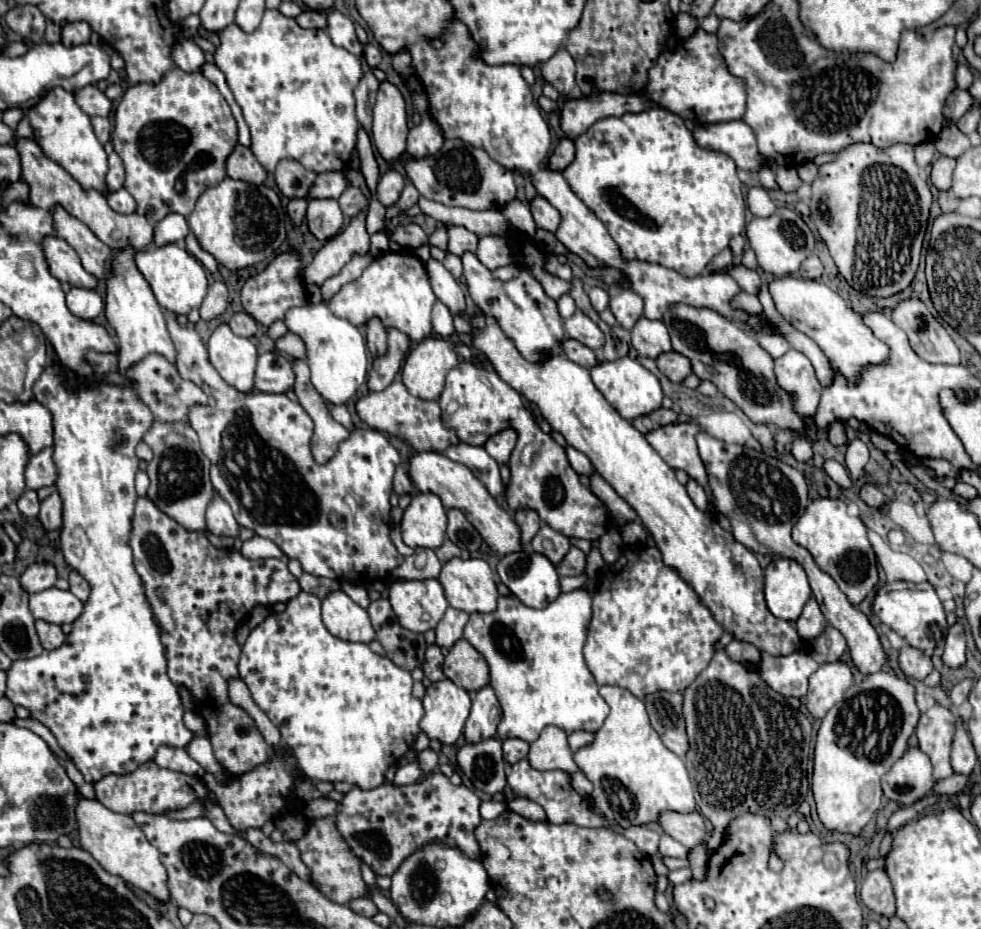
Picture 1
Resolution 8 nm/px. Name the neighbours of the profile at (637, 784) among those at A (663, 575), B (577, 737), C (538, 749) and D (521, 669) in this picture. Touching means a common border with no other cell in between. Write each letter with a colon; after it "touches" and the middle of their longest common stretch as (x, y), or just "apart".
A: touches (624, 688)
B: touches (586, 744)
C: touches (574, 761)
D: touches (607, 705)

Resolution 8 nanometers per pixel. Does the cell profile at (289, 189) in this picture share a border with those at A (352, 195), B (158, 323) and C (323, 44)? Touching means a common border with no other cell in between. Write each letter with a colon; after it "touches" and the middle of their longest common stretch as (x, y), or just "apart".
A: apart
B: apart
C: touches (295, 161)

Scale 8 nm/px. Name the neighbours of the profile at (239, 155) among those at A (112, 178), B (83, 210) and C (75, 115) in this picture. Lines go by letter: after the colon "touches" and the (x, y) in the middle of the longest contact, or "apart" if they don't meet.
A: apart
B: apart
C: apart

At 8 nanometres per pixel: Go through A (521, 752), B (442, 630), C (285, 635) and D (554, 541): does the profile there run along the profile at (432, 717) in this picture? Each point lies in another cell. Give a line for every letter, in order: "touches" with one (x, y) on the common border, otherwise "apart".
A: apart
B: apart
C: touches (422, 717)
D: apart

